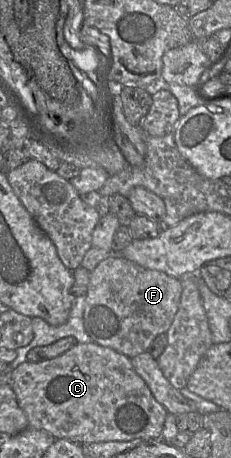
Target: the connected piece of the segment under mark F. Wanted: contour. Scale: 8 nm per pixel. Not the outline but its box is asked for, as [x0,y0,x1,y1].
[83,254,181,358]

